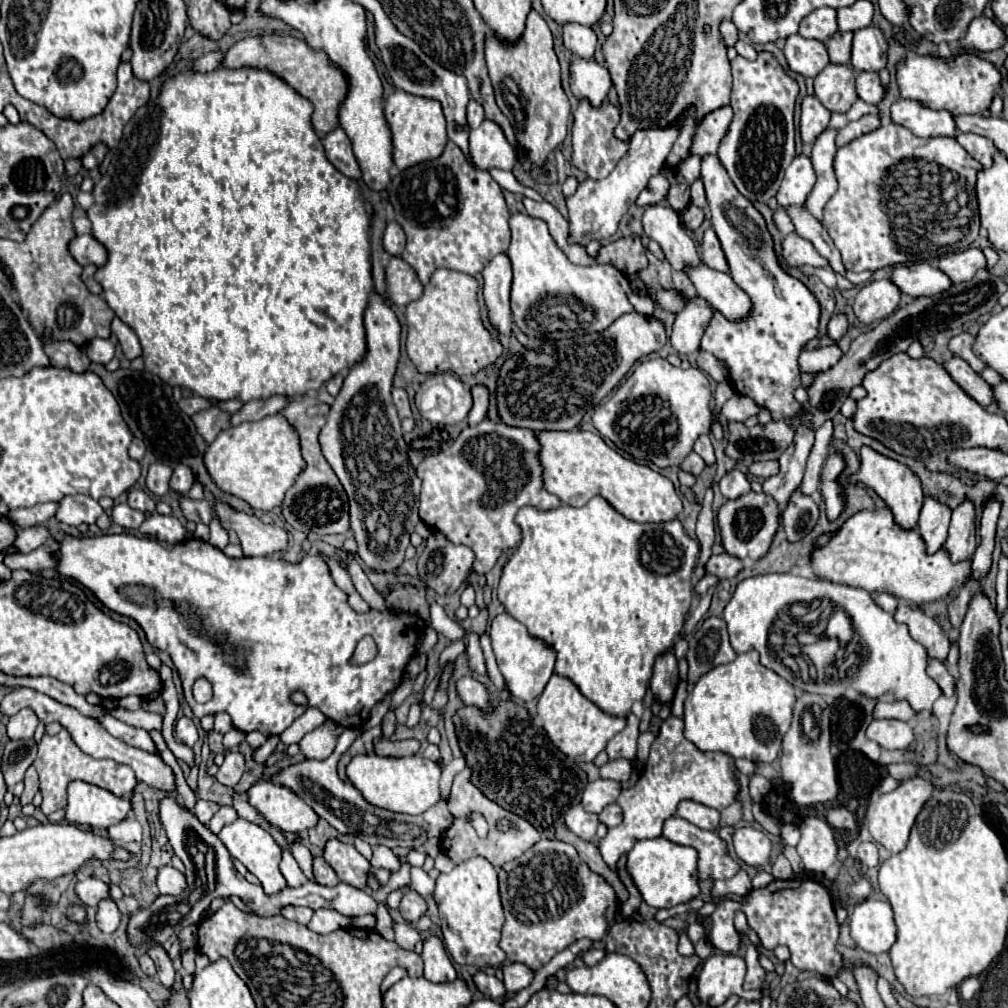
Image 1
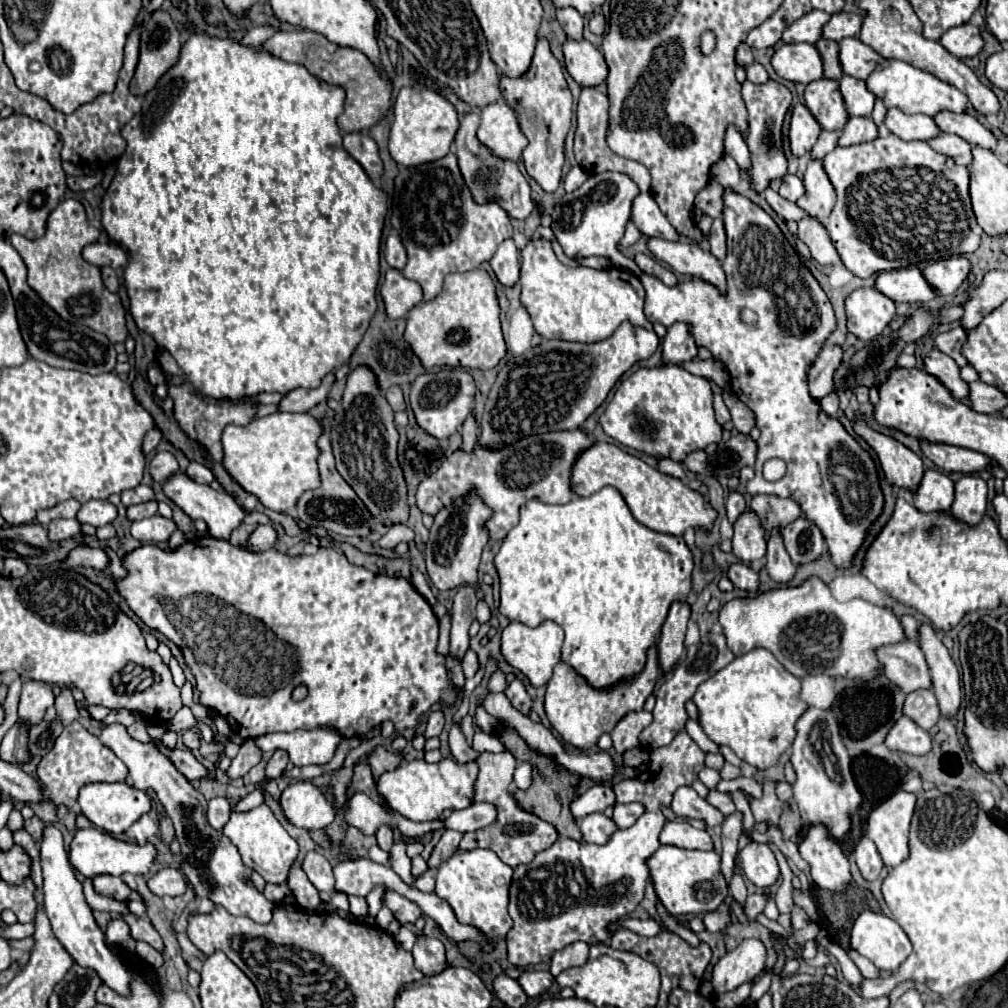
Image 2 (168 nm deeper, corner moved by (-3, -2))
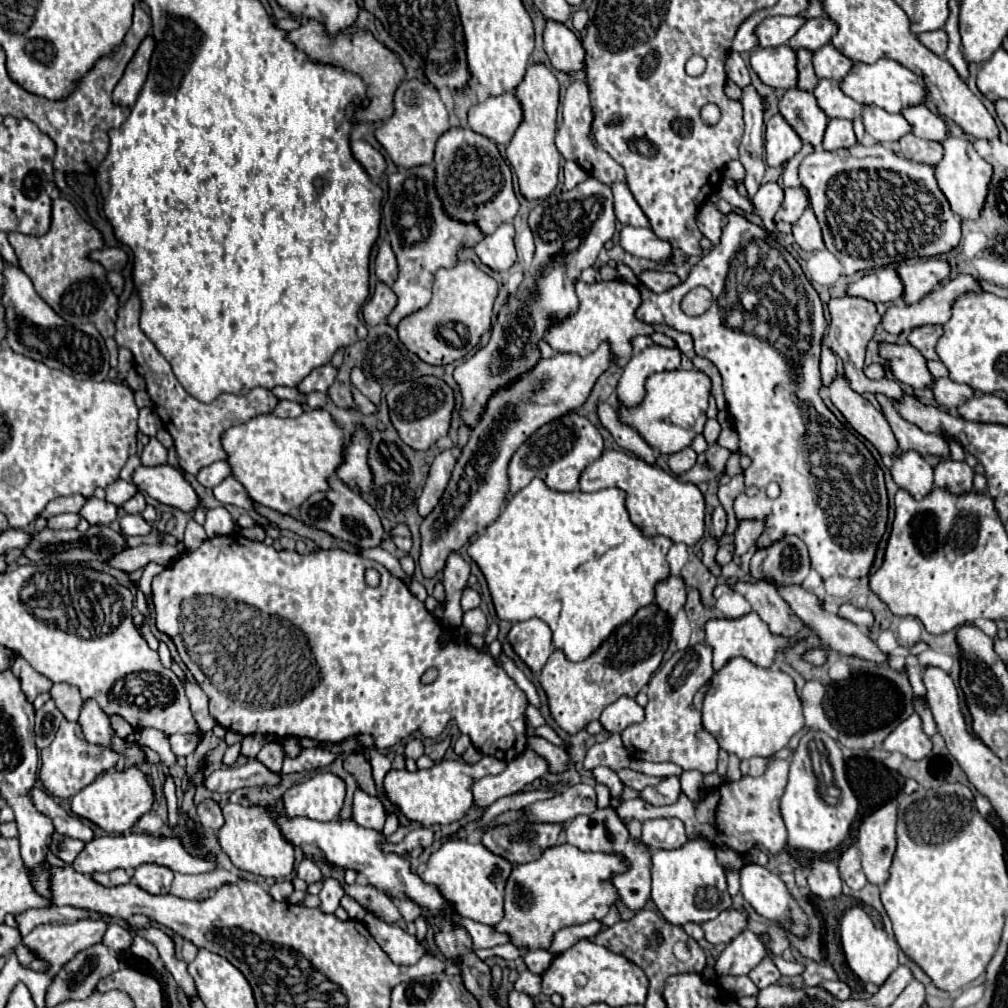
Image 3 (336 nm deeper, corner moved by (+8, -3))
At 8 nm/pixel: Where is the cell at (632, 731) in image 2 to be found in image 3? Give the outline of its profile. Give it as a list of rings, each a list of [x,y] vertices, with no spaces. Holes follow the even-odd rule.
[[[620,697],[612,705],[608,705],[600,715],[600,723],[610,733],[622,731],[624,727],[640,721],[644,721],[644,709],[632,697]]]

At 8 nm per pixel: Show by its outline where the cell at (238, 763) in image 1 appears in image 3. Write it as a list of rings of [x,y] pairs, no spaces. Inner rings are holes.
[[[262,733],[256,735],[246,735],[242,741],[242,755],[248,759],[254,759],[258,755],[258,751],[268,743],[268,737]]]

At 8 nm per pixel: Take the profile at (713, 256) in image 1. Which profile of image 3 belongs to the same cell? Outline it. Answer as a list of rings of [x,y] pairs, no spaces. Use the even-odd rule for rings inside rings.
[[[704,203],[698,209],[698,217],[696,217],[698,229],[704,233],[704,237],[708,237],[714,245],[720,243],[720,233],[722,233],[722,213],[718,211],[718,207],[714,203]]]

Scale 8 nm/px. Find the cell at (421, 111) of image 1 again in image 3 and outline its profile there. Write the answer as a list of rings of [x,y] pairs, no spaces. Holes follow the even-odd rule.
[[[420,79],[404,81],[394,95],[394,107],[394,115],[376,129],[376,139],[398,167],[430,165],[434,159],[434,141],[438,141],[440,135],[450,129],[448,109],[438,91]]]

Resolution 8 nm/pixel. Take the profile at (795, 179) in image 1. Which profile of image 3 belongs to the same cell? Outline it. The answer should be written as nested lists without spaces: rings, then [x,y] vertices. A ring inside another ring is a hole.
[[[766,183],[758,189],[758,193],[754,195],[752,203],[756,207],[758,217],[762,219],[764,228],[770,233],[776,231],[776,225],[773,222],[774,213],[780,209],[780,203],[784,199],[784,191],[778,183]]]

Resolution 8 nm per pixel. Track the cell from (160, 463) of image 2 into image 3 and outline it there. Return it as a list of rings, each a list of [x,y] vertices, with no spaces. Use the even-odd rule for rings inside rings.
[[[150,437],[150,443],[142,449],[142,465],[164,465],[166,463],[166,449],[156,437]]]

